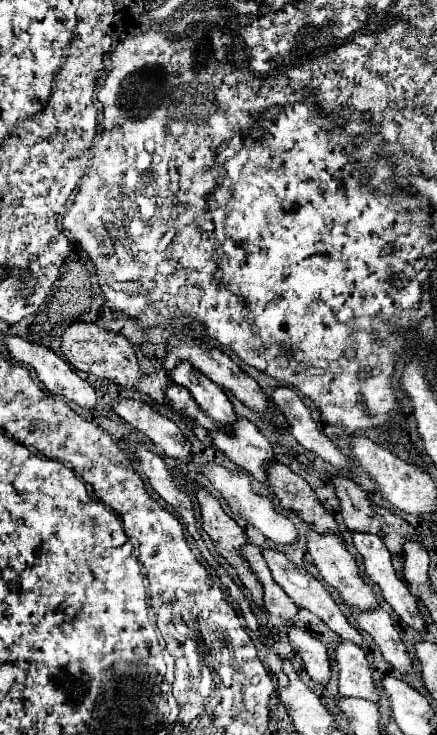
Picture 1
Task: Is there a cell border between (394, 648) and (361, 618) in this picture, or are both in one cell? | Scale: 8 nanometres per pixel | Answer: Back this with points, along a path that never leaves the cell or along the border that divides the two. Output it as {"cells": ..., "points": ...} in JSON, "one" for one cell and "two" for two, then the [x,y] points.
{"cells":"one","points":[[387,646]]}

